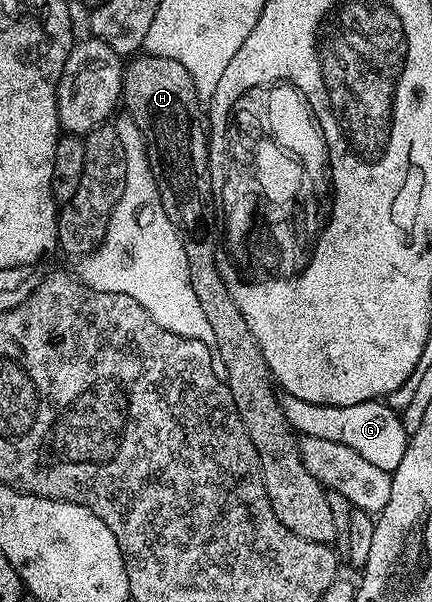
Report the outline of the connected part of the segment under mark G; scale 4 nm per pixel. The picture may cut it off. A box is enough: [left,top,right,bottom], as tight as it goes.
[280,392,409,472]

